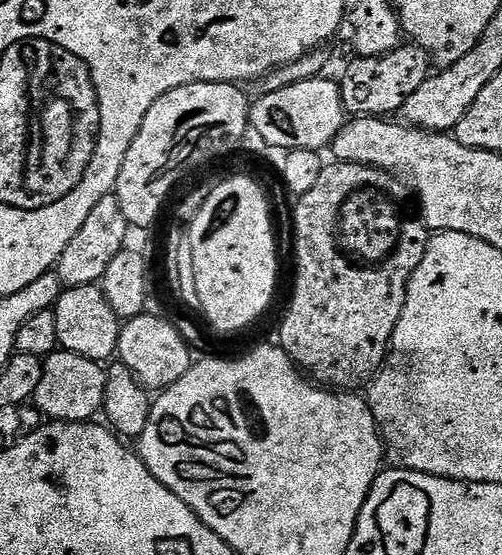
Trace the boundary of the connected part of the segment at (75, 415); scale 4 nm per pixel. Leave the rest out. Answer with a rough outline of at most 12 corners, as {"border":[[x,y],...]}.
{"border":[[62,350],[43,360],[36,404],[51,422],[100,415],[100,361]]}

